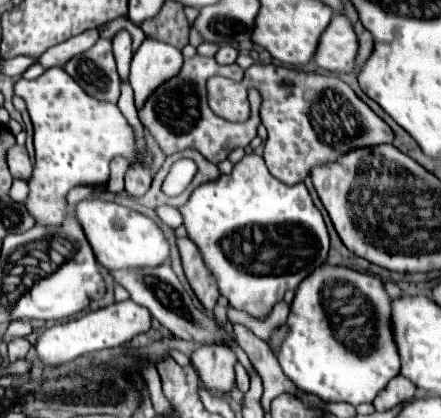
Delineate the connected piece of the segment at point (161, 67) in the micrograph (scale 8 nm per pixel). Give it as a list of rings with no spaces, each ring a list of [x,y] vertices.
[[[147,38],[131,60],[129,82],[135,92],[135,106],[143,106],[161,84],[179,74],[181,66],[183,54],[179,48]]]

